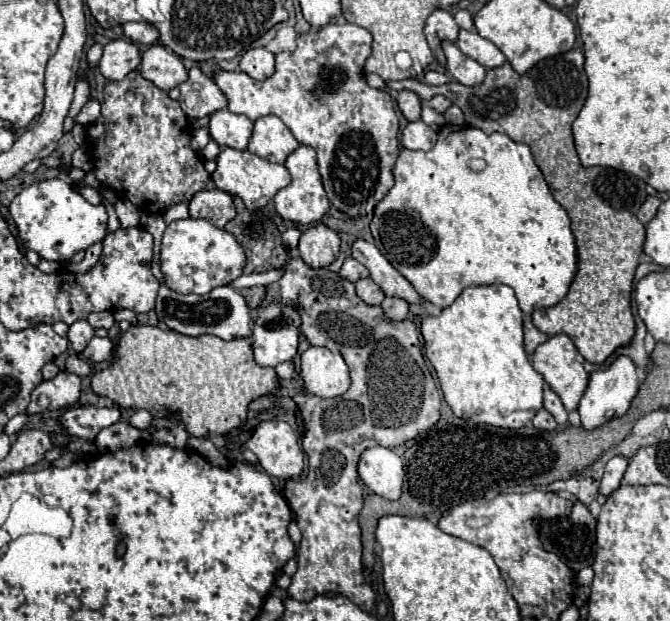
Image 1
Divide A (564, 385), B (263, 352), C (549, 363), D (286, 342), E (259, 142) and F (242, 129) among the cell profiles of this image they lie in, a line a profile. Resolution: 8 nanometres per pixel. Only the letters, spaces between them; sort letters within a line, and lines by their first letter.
A C
B D
E
F

